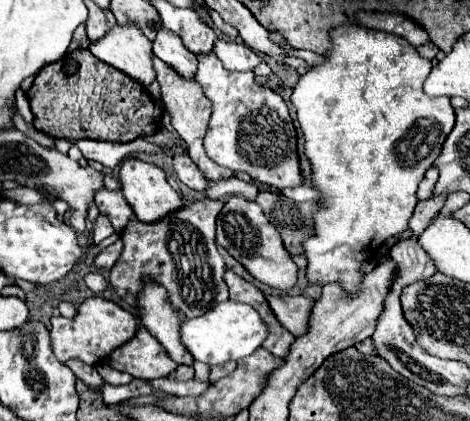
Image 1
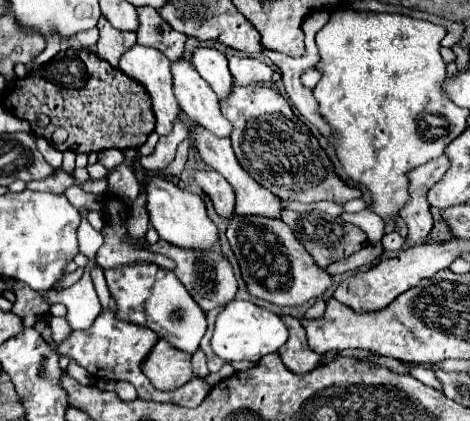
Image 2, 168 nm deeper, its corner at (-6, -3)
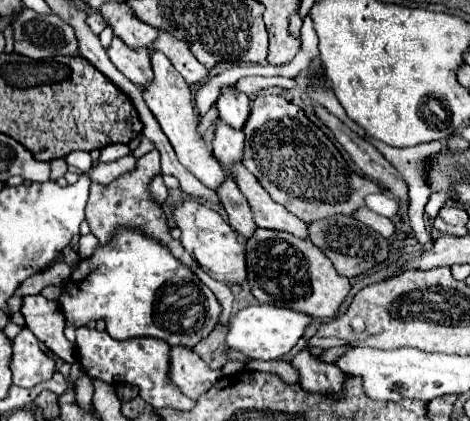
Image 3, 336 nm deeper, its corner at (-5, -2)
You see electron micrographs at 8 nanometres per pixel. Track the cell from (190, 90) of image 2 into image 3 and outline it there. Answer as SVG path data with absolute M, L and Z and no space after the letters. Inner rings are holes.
M217 118L217 128L213 136L213 154L219 160L219 164L231 174L231 164L235 160L241 160L243 154L243 132L227 126L221 118Z

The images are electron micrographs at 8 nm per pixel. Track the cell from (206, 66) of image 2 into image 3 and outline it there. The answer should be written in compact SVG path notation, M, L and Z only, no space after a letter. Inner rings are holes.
M235 84L231 86L223 86L219 90L219 96L217 96L217 110L219 110L219 116L233 128L241 130L247 116L249 116L249 110L251 110L251 104L249 104L249 98L247 94L239 92Z

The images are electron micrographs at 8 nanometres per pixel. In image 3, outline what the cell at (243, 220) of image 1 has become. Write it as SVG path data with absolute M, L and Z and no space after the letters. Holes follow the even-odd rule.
M257 228L245 242L247 284L261 304L291 308L309 316L331 318L337 314L351 284L339 276L329 258L307 238L295 238L287 232Z

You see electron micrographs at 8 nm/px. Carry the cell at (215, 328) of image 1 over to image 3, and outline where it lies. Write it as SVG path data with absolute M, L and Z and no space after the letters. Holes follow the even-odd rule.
M255 304L239 310L229 318L229 330L227 330L227 346L245 354L253 360L273 360L287 354L297 340L303 336L305 326L309 324L309 318L301 312L289 310L289 308L277 308L271 304Z

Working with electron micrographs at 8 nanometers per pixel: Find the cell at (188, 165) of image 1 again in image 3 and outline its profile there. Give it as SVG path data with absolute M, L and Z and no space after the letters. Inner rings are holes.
M227 176L227 182L223 182L223 186L219 186L219 190L215 190L215 192L217 192L219 200L223 202L229 226L233 226L241 236L247 238L257 226L251 218L251 208L247 204L247 200L243 198L243 194L239 192L237 184Z

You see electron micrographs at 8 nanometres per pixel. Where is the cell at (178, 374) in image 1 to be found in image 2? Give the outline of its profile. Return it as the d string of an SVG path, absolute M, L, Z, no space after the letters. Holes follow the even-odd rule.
M198 349L194 355L192 355L192 369L196 375L200 377L206 377L208 375L208 367L206 367L206 355L202 349Z

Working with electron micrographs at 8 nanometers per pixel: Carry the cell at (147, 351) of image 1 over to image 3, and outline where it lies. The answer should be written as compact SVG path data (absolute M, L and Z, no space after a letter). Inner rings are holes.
M183 346L171 348L169 382L177 386L185 396L197 400L219 378L221 372L209 370L207 364L191 348L183 348Z

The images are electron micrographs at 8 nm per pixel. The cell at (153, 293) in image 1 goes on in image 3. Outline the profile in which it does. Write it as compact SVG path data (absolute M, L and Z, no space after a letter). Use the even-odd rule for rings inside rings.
M129 228L121 230L105 248L97 248L91 258L81 260L59 304L65 308L67 322L75 326L103 318L107 332L117 340L151 336L171 346L179 344L187 348L203 340L215 328L221 314L213 292L189 268L175 260L157 240Z

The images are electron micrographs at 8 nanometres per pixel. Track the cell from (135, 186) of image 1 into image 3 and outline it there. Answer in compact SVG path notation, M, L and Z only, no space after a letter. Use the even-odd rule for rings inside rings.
M187 198L173 206L173 220L175 220L175 226L181 230L181 246L197 260L197 264L211 278L225 284L241 284L247 278L243 242L239 242L237 234L215 210L207 208L205 204L193 198Z

